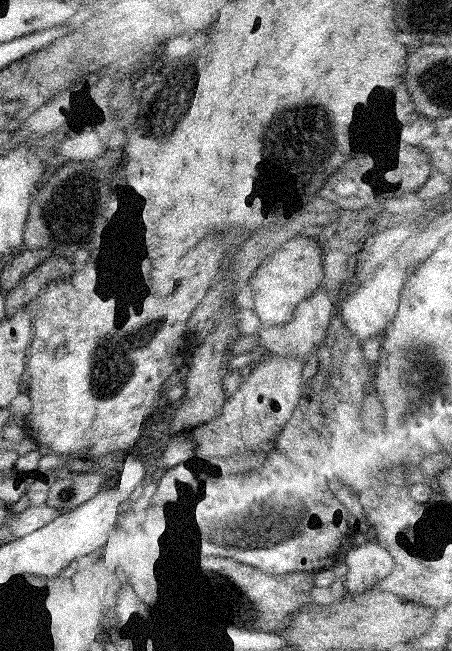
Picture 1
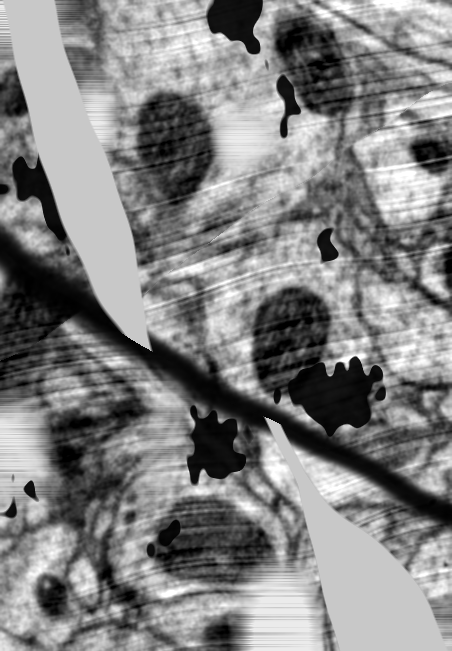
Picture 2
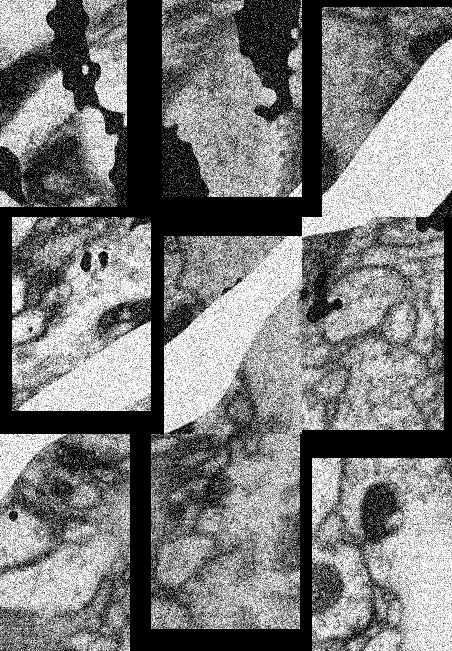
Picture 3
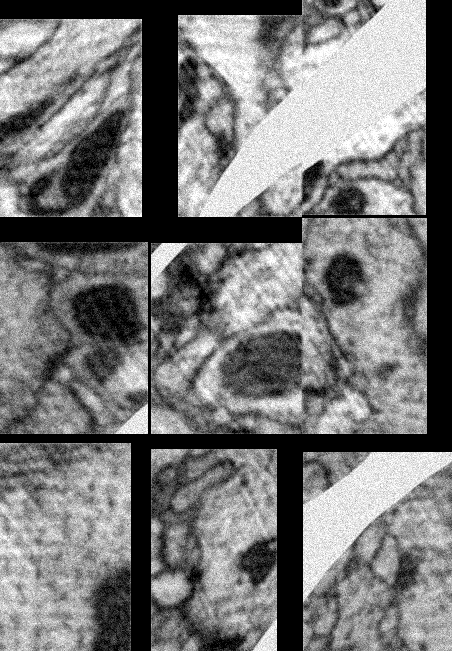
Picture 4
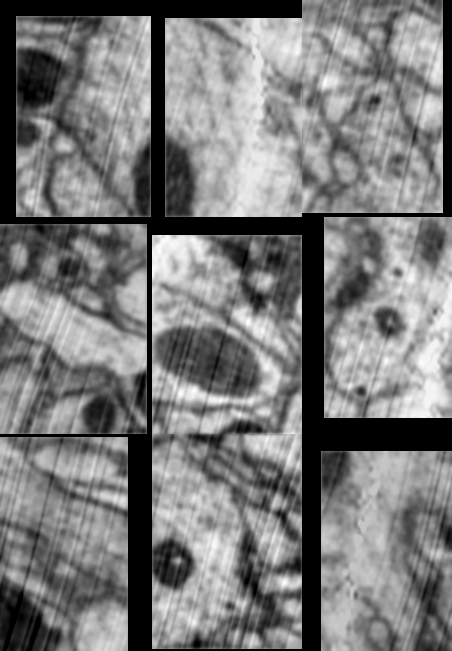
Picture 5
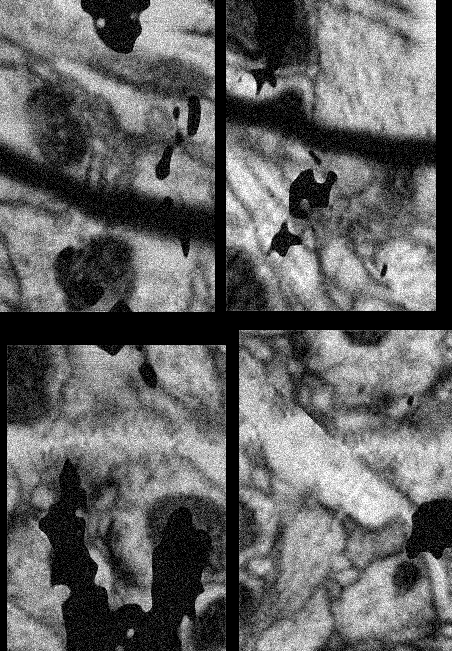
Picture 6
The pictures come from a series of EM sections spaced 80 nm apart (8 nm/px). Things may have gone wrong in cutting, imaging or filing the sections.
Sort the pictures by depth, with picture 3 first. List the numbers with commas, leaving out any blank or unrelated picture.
3, 4, 5, 1, 6, 2

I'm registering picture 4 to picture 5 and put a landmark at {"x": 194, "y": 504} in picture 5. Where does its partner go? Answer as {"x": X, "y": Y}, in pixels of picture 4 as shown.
{"x": 245, "y": 502}

